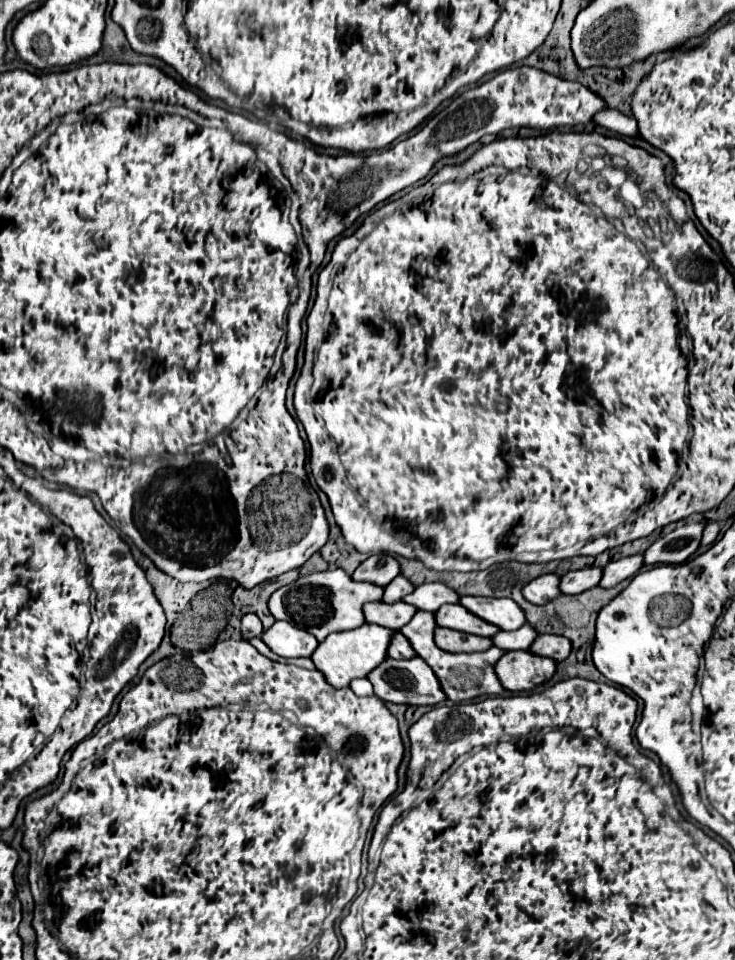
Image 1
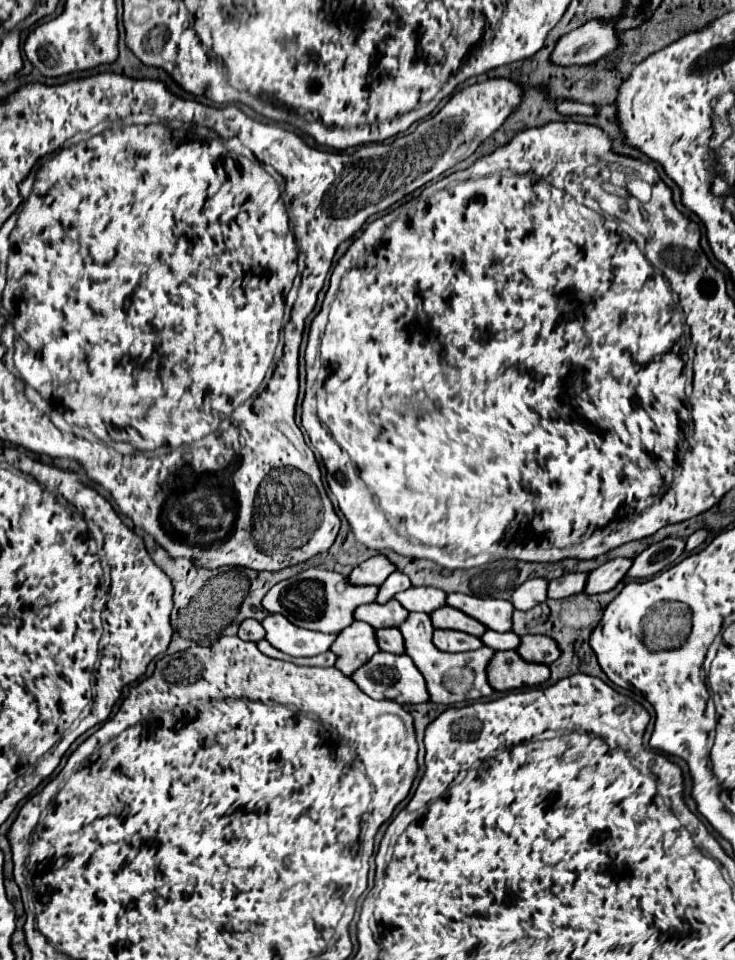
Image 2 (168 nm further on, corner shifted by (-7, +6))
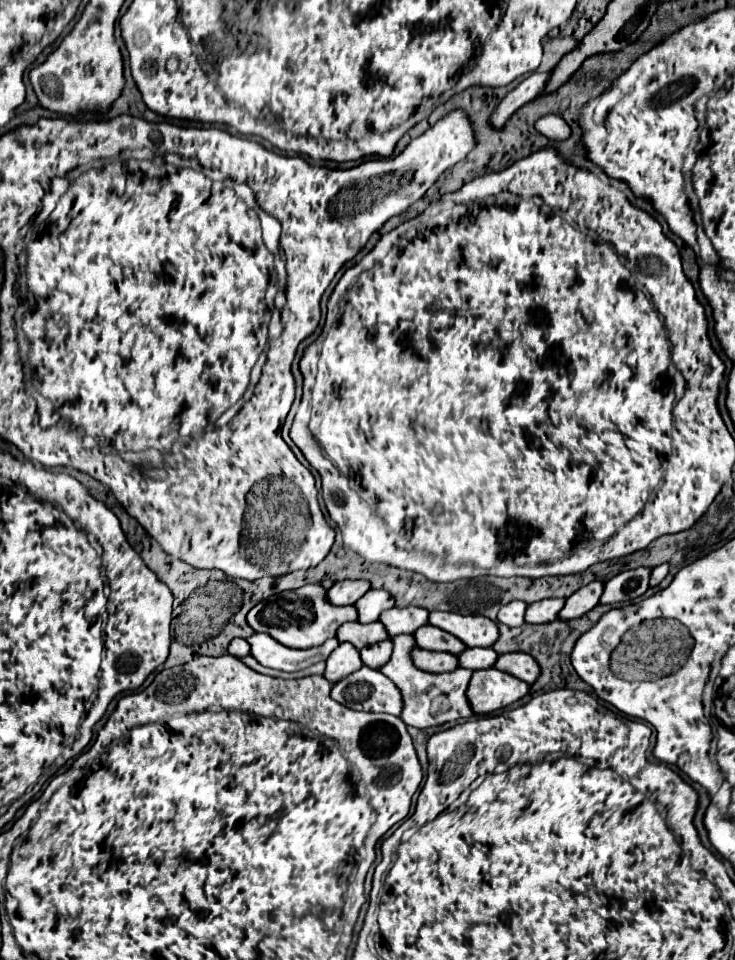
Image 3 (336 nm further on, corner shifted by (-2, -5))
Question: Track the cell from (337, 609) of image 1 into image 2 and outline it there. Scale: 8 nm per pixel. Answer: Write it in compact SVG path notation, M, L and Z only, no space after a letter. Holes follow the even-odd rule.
M314 567L276 583L262 599L262 605L266 611L280 613L288 621L304 629L322 631L322 633L340 633L344 627L354 623L356 607L376 601L376 595L378 595L378 587L374 585L368 585L368 587L352 585L348 577L344 577L342 573Z

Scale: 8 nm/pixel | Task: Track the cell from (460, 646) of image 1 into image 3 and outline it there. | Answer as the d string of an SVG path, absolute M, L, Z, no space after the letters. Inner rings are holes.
M413 648L411 660L419 670L433 672L433 674L451 672L451 670L457 668L457 656L447 654L447 652L427 652L427 650L421 650L421 648Z

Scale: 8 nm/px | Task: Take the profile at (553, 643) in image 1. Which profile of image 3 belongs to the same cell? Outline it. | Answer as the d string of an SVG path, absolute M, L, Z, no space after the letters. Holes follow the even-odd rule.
M509 652L501 654L499 660L493 664L493 668L499 668L501 672L507 672L527 684L533 684L539 678L539 666L537 662L525 654L525 652Z

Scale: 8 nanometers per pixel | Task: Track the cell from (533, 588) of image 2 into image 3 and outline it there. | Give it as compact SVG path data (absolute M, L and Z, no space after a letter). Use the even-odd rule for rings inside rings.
M515 600L515 602L509 602L505 604L499 614L497 614L497 620L505 626L521 626L525 620L523 620L523 614L527 610L527 604L523 604L521 600Z

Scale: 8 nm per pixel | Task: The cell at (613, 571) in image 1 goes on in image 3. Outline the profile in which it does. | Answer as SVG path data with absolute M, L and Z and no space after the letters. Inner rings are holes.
M591 582L587 586L583 586L579 592L571 594L565 600L563 610L559 612L559 620L571 620L571 618L579 618L579 616L587 614L589 610L593 610L597 606L601 594L603 594L601 582Z

